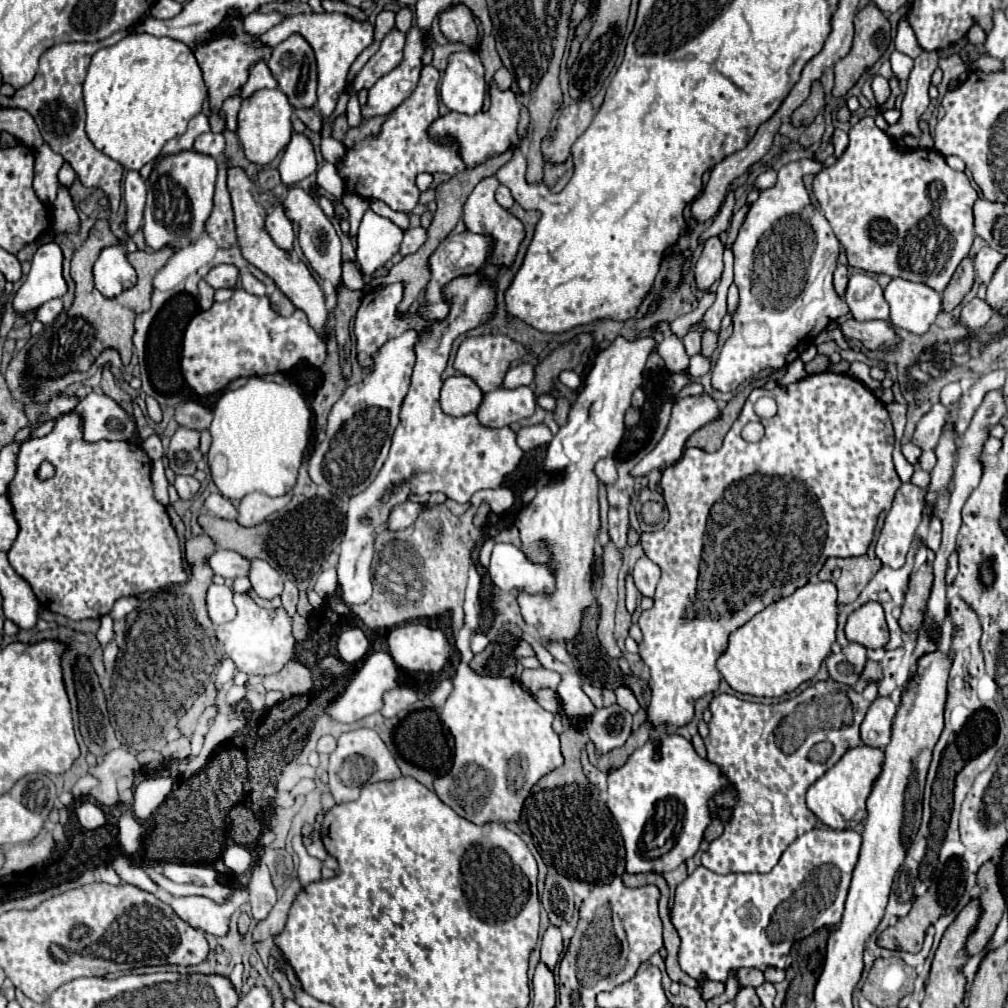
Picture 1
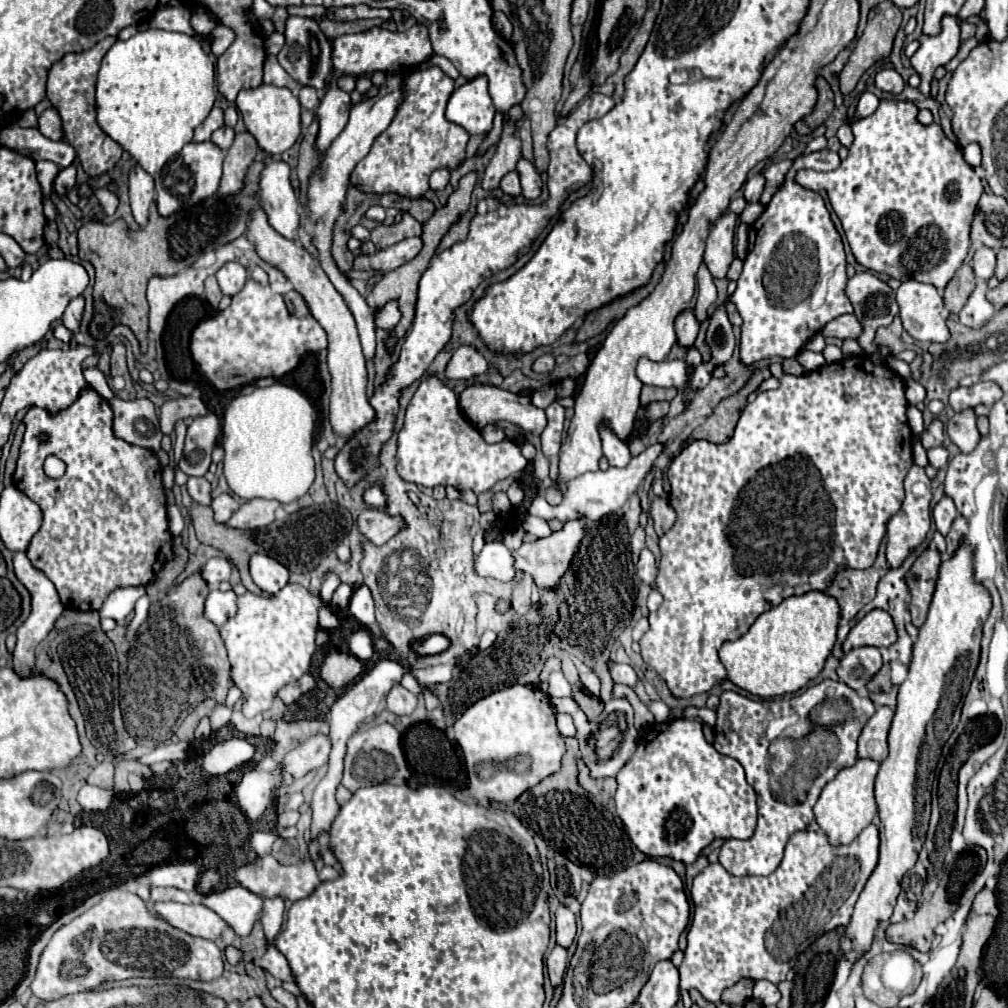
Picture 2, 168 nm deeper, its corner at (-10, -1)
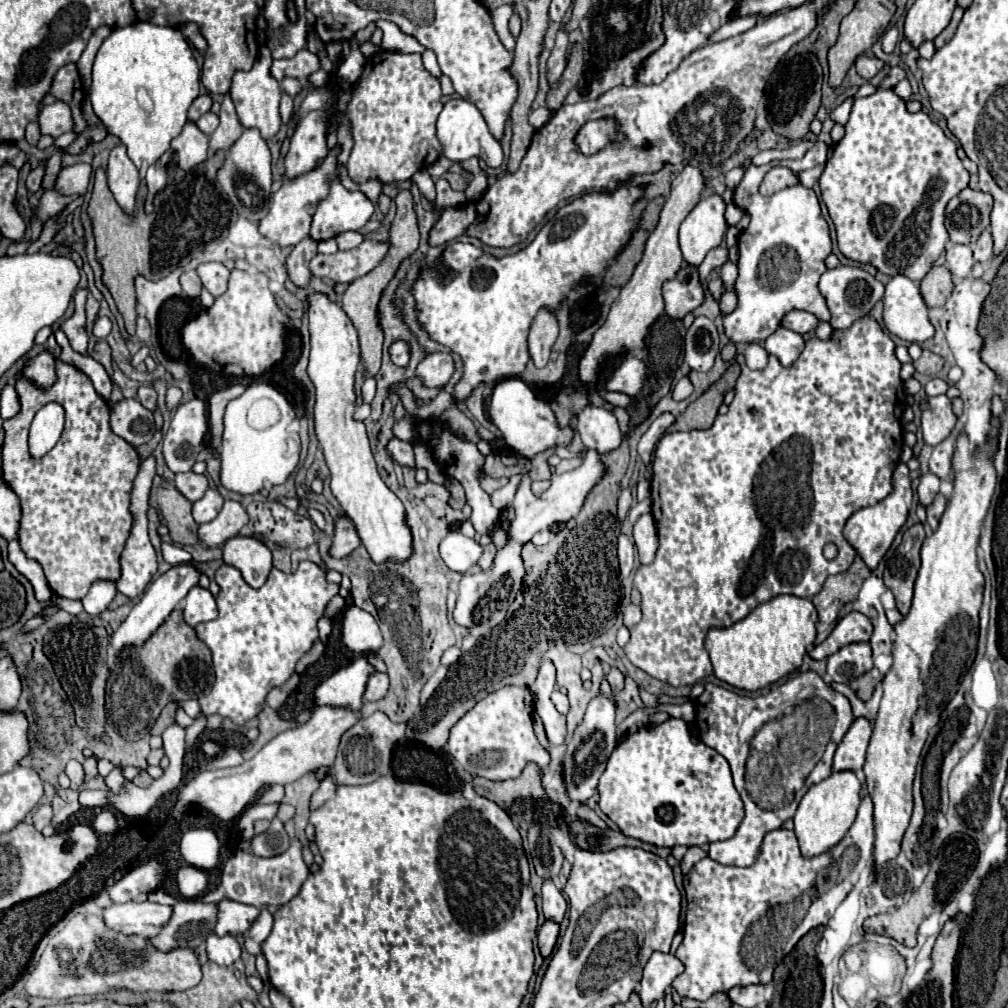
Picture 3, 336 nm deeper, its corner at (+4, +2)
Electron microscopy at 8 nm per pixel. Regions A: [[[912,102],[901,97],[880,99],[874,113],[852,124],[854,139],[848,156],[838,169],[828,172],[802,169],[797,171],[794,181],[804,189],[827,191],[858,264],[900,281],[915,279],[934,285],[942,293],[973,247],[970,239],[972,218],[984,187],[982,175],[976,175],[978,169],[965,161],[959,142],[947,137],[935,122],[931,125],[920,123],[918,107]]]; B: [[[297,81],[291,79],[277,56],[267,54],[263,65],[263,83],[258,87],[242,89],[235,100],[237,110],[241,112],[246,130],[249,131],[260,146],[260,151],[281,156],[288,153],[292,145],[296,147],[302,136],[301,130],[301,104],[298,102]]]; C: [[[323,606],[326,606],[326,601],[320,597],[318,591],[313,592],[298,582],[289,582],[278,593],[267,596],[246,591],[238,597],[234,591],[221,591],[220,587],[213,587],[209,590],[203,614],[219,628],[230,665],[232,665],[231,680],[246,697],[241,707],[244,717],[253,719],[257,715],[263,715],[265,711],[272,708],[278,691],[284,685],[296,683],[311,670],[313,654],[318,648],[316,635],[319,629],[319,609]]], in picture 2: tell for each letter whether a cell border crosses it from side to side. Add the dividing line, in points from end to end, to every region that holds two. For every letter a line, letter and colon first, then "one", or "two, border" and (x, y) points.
A: one
B: two, border (263, 83), (285, 86), (296, 93)
C: two, border (238, 597), (236, 600), (237, 611), (218, 627)

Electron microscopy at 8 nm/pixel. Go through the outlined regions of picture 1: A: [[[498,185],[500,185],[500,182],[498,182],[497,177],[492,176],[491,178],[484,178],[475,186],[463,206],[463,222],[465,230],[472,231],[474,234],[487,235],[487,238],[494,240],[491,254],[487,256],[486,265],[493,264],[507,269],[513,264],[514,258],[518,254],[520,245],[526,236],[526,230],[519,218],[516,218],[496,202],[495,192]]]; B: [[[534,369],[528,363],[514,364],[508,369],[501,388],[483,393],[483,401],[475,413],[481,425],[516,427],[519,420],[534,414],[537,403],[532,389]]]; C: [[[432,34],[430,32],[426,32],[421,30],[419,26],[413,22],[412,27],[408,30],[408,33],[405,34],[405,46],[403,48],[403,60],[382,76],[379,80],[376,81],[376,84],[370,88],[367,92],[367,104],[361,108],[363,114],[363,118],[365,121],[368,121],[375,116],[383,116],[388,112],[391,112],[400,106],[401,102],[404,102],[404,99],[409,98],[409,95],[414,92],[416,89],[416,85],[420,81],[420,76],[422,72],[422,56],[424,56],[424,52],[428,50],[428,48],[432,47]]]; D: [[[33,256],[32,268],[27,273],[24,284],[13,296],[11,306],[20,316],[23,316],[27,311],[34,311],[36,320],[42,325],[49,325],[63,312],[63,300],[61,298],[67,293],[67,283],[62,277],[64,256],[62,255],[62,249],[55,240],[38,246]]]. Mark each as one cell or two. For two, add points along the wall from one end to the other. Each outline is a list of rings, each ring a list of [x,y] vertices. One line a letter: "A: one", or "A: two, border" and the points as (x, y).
A: one
B: two, border (531, 387), (521, 385), (514, 389), (501, 388)
C: one
D: two, border (60, 298), (53, 297), (34, 311)

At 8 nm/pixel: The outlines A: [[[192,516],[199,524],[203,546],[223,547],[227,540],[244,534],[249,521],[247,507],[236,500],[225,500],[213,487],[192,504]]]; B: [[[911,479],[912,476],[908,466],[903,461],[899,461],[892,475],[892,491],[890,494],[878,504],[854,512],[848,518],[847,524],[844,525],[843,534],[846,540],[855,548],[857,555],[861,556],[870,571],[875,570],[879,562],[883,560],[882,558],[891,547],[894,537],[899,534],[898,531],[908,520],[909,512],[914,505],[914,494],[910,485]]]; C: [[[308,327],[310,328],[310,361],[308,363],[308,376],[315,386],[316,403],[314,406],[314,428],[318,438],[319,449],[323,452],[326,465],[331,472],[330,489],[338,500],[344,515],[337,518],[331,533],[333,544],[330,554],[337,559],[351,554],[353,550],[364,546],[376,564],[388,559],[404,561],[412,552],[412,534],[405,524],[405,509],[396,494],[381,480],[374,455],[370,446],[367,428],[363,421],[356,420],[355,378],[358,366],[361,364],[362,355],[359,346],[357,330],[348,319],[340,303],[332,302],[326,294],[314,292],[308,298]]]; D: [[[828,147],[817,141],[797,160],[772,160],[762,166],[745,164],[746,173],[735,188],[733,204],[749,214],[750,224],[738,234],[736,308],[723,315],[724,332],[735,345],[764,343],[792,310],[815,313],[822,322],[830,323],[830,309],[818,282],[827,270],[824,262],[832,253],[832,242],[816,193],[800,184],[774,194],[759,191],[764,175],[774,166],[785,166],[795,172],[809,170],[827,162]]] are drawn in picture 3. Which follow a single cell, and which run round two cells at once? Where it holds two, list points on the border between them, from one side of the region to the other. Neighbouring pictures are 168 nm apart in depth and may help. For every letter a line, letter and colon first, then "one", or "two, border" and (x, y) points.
A: two, border (225, 500), (218, 513), (212, 519), (199, 525)
B: one
C: two, border (345, 514), (351, 519), (357, 529), (361, 544)
D: one

